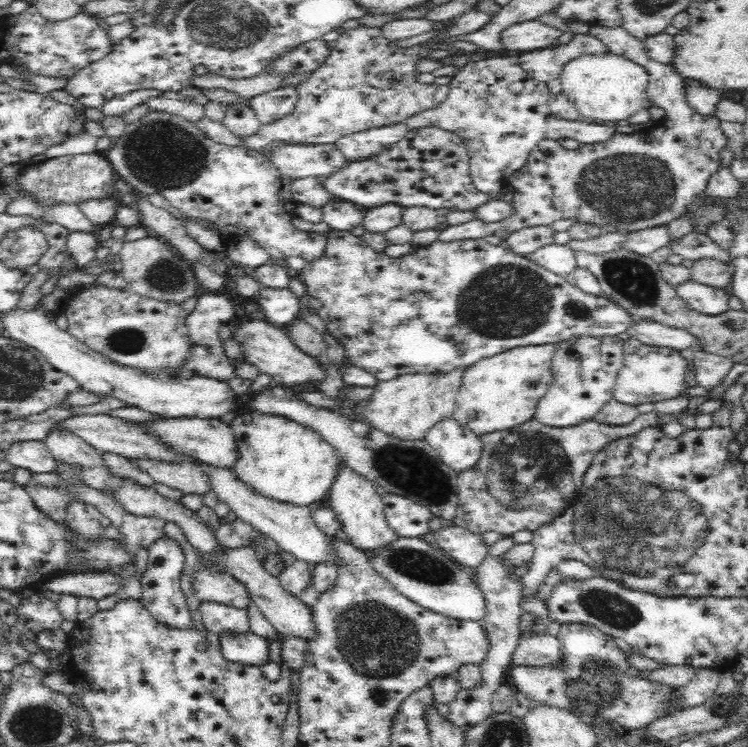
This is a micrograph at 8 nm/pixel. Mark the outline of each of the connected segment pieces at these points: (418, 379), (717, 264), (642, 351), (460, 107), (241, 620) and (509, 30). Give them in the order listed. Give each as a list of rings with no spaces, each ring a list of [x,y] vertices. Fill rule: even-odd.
[[[466,367],[456,368],[448,374],[428,375],[406,374],[398,378],[377,381],[374,392],[362,416],[375,429],[385,432],[388,436],[404,441],[425,441],[426,432],[453,415],[455,400],[460,390],[461,376]]]
[[[715,258],[696,260],[691,269],[691,280],[712,288],[729,289],[732,280],[732,266]]]
[[[630,337],[623,341],[623,351],[623,365],[619,368],[613,388],[613,397],[618,402],[636,407],[646,402],[655,403],[678,398],[688,388],[686,372],[692,366],[692,361],[684,359],[679,350],[648,346]]]
[[[518,54],[470,61],[452,77],[448,87],[446,100],[436,108],[415,113],[398,124],[343,136],[336,140],[335,147],[348,162],[368,160],[368,157],[386,152],[410,130],[426,126],[440,127],[458,134],[463,140],[468,149],[469,176],[474,187],[492,197],[509,186],[512,174],[526,166],[530,152],[541,140],[573,138],[580,144],[596,144],[608,140],[616,132],[610,126],[600,126],[600,123],[562,120],[552,114],[547,103],[552,94],[546,83],[524,72]]]
[[[212,601],[200,602],[198,609],[202,622],[214,634],[243,634],[249,632],[246,609],[236,608]]]
[[[537,20],[520,21],[519,23],[507,26],[501,32],[502,48],[506,50],[506,52],[520,52],[520,54],[528,51],[540,50],[543,48],[556,46],[555,42],[557,38],[563,33],[564,32],[562,32],[560,29],[550,27],[549,25],[541,23]]]

